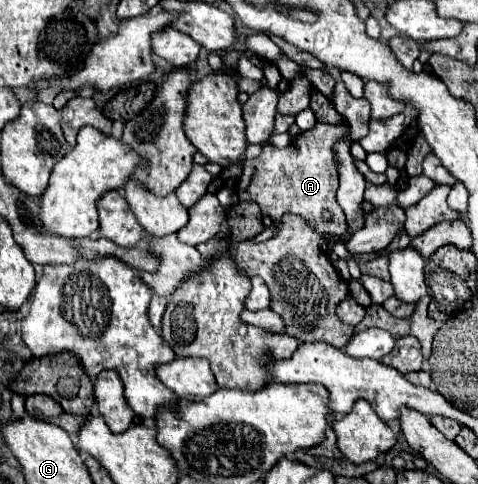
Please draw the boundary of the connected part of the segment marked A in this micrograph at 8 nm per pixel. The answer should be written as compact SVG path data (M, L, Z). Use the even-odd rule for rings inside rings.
M316 123L284 149L264 145L256 159L244 161L244 171L238 183L240 201L256 201L262 215L268 215L272 221L280 221L284 213L294 213L320 235L342 235L348 229L348 223L342 207L336 201L338 171L332 161L332 145L340 135L346 133L346 125ZM322 211L328 211L330 217L322 217Z

